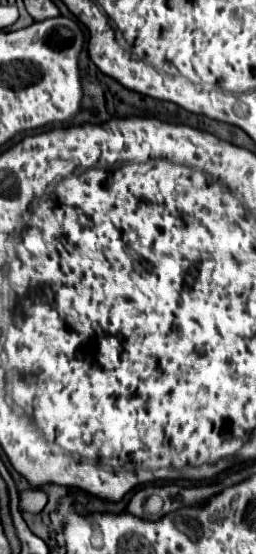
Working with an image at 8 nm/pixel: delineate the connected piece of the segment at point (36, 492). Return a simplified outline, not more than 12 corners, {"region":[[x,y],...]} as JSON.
{"region":[[39,487],[21,493],[21,511],[41,513],[47,493]]}

